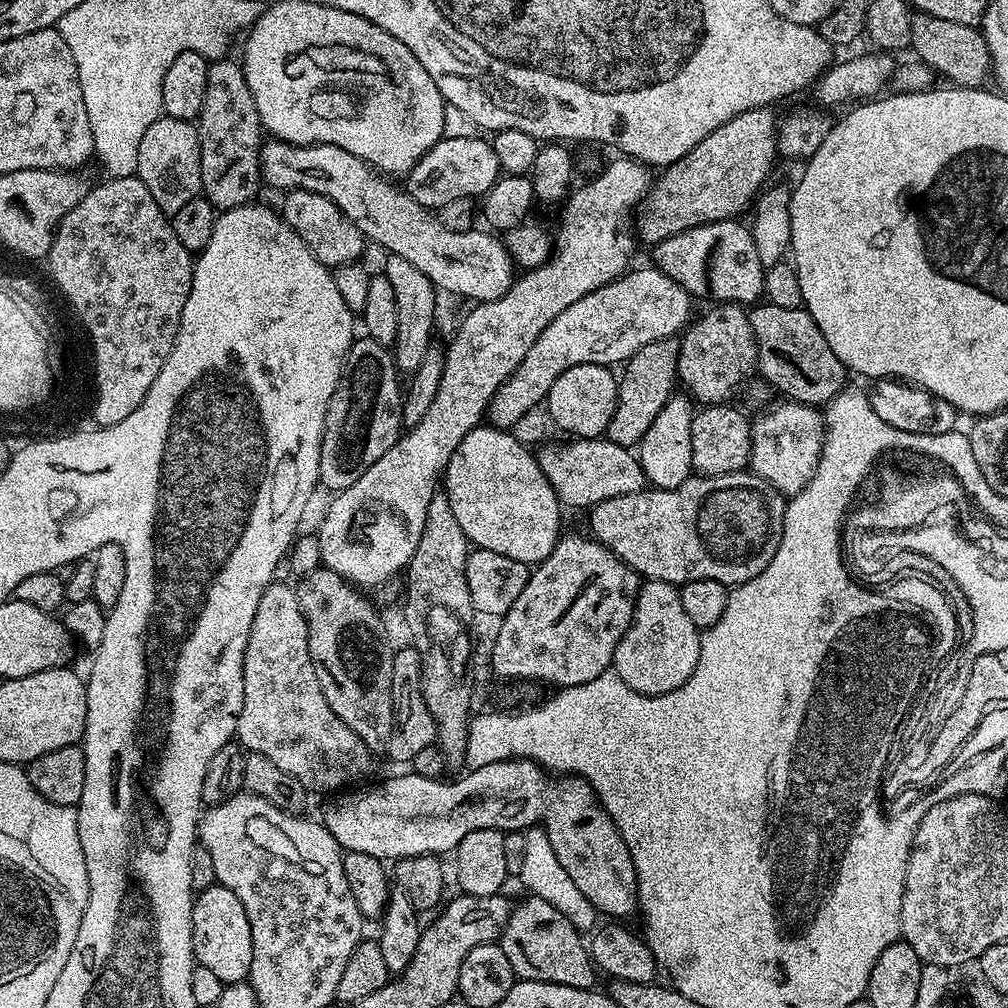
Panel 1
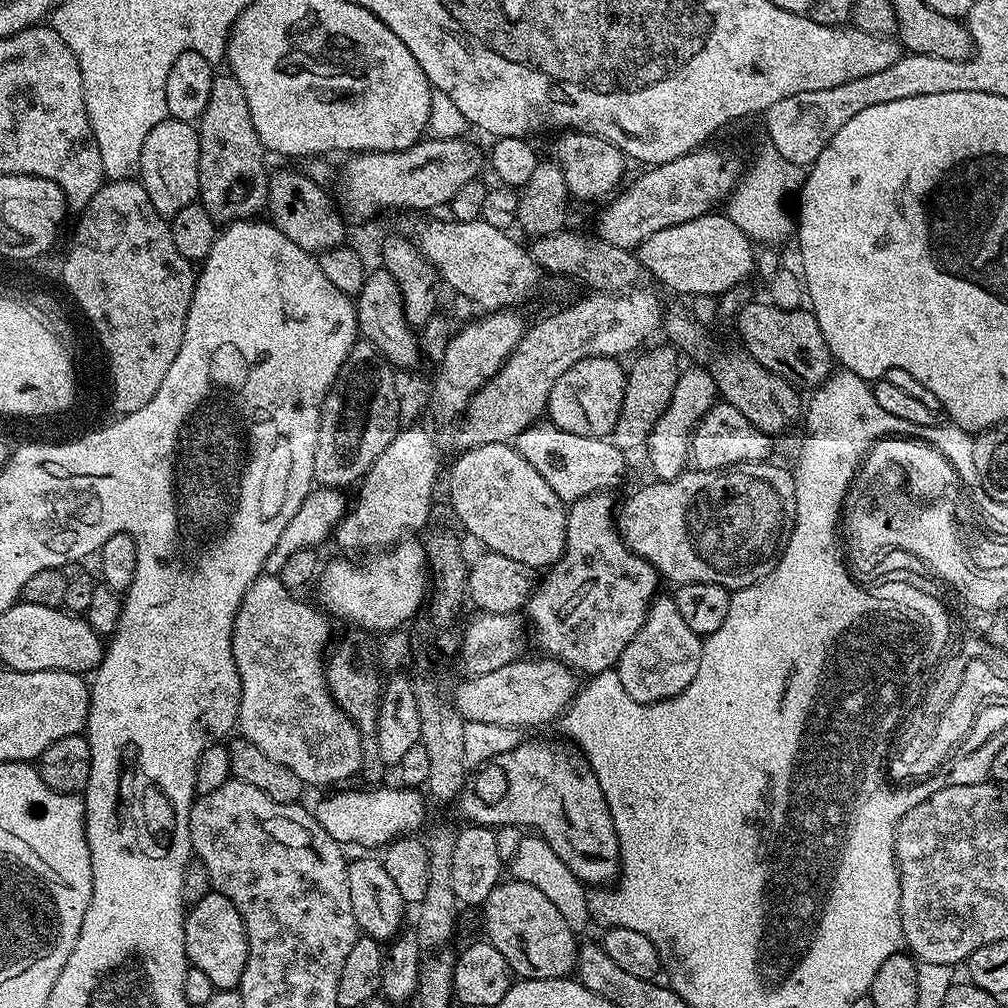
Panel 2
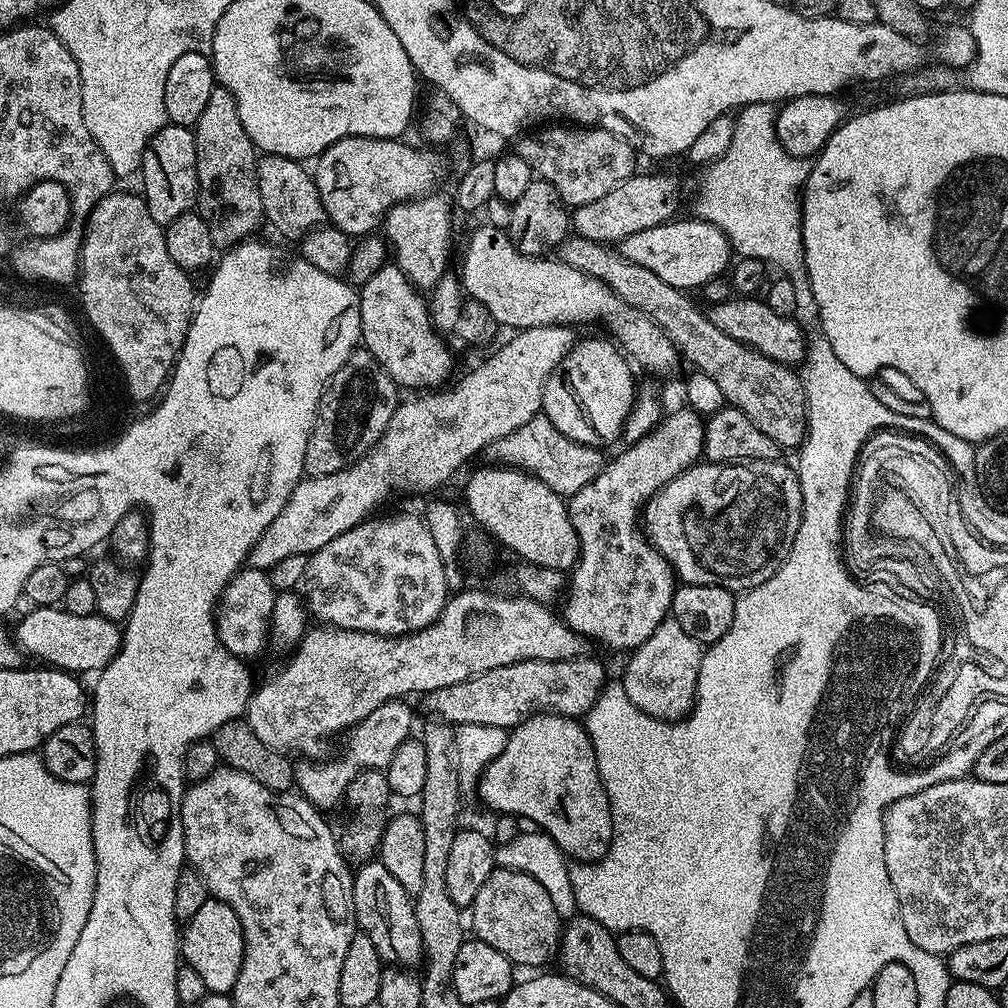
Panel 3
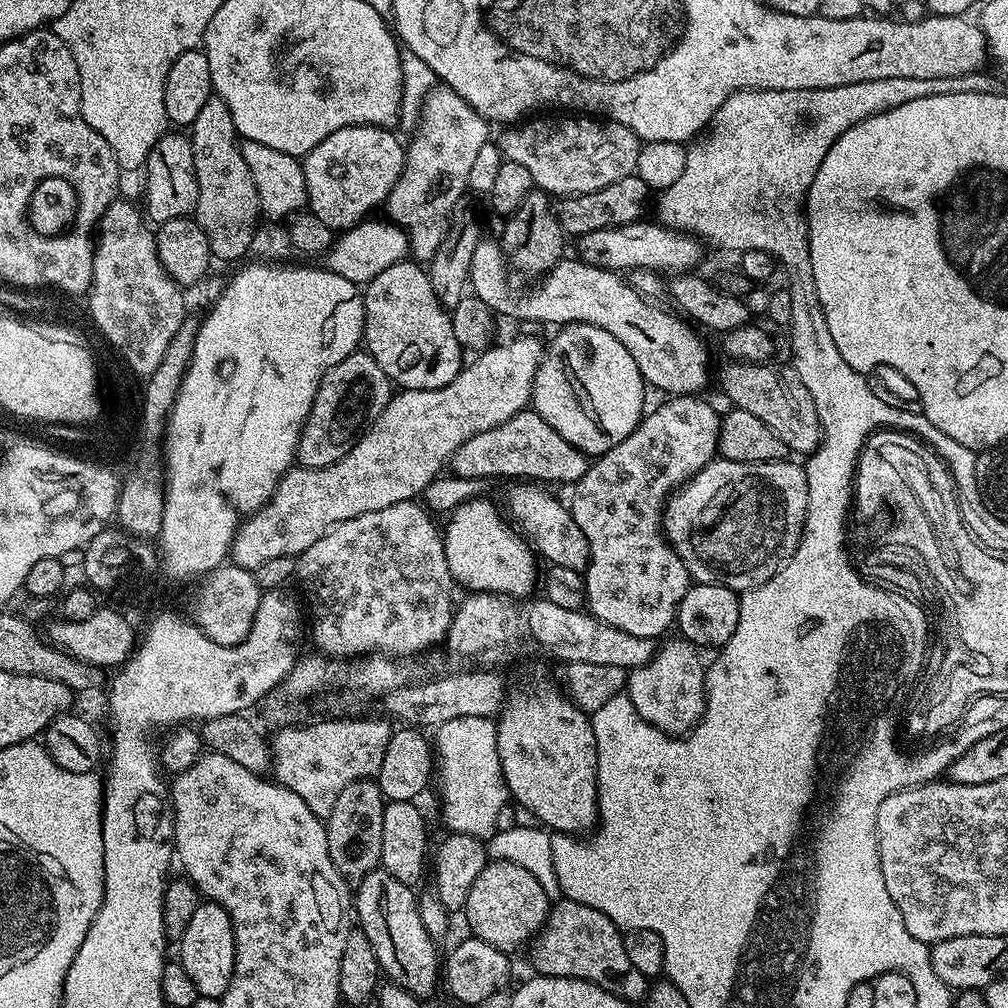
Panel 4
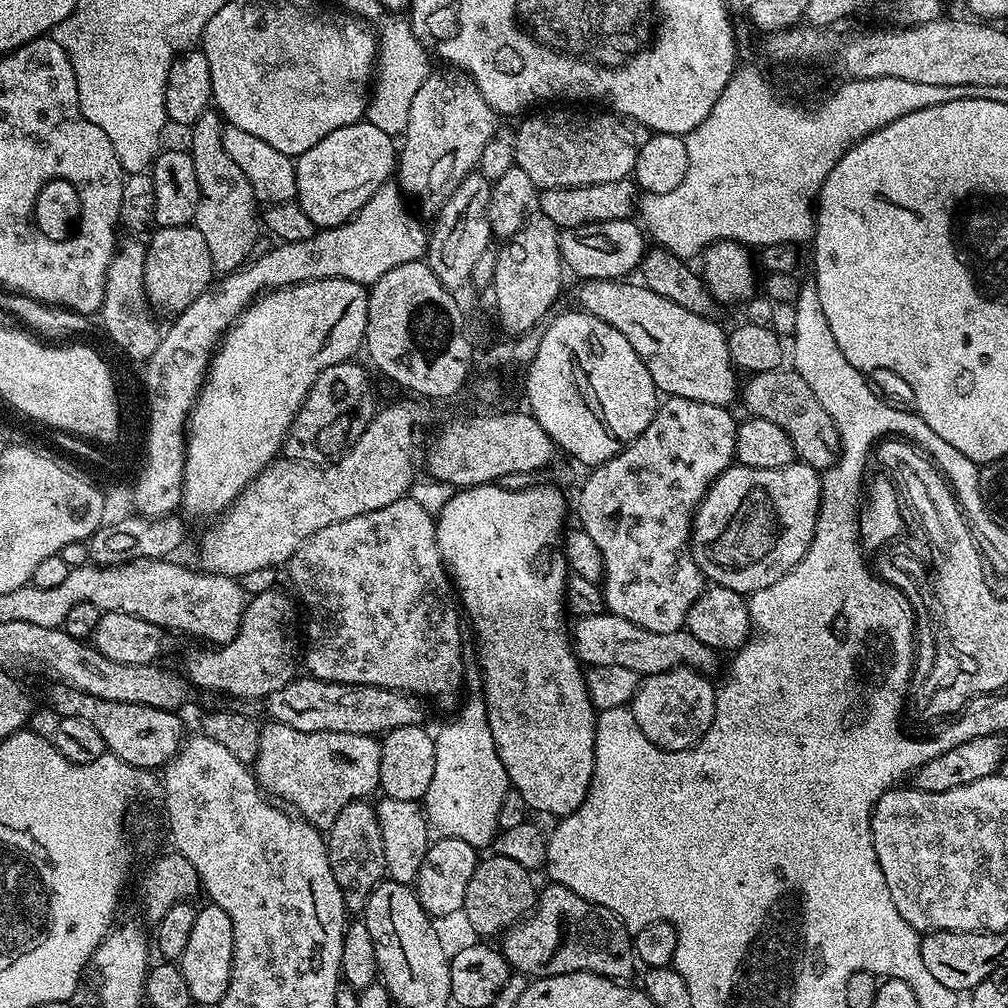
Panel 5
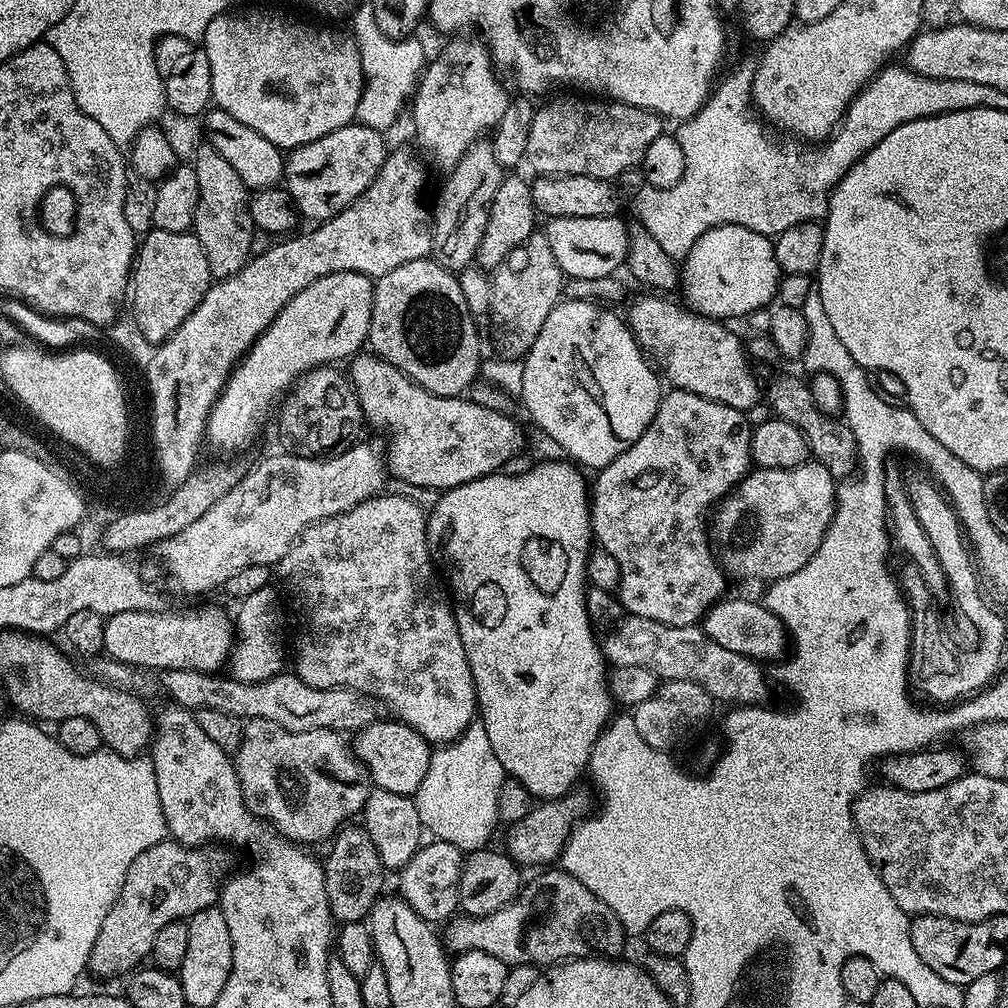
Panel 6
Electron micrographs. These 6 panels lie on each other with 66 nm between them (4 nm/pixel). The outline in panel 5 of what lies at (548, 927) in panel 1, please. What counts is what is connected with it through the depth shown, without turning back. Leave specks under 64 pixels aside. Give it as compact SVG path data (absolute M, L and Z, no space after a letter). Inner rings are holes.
M488 854L476 865L474 874L470 874L470 882L466 885L466 898L462 916L468 919L468 924L477 932L477 937L499 937L508 931L513 924L524 919L536 906L538 895L537 885L532 885L529 869L514 862L513 858Z

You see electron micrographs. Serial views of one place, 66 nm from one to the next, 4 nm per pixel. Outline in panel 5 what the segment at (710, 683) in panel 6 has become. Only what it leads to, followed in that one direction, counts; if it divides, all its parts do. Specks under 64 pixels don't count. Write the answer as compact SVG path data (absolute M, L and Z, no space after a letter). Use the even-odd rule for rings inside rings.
M601 614L598 616L582 616L575 621L577 624L570 628L572 649L576 651L576 657L586 666L626 666L634 670L641 677L653 676L659 672L665 672L671 668L693 668L696 672L712 674L716 668L718 652L702 642L687 630L671 632L670 634L658 634L654 630L646 630L634 622L630 622L621 616Z

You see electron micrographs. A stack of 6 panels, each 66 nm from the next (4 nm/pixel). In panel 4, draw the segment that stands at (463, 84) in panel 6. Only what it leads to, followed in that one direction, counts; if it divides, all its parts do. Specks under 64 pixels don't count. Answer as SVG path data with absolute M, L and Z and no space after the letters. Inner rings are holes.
M447 86L433 87L424 97L422 107L424 109L420 112L420 129L416 132L416 141L412 145L410 143L407 145L404 173L400 175L400 181L392 187L386 201L386 209L388 208L387 215L392 222L407 232L411 255L417 261L431 262L440 249L444 237L449 235L452 210L464 192L469 191L470 166L474 166L475 160L478 159L478 150L482 150L482 146L489 143L490 124L480 111L470 107L453 88Z

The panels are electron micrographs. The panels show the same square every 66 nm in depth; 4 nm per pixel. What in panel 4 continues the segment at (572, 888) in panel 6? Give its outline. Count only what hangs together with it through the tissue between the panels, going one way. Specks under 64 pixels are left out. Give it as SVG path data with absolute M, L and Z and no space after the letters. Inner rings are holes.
M560 898L551 905L547 924L531 941L532 964L541 976L588 980L624 1000L643 1001L648 995L650 980L639 973L630 962L624 938L622 929L610 918L606 918L602 910L594 910L594 906Z

